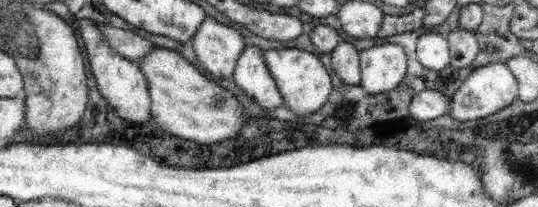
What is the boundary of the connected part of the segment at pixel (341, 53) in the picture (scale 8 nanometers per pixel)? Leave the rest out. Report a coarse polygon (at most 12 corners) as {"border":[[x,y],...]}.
{"border":[[341,41],[331,67],[344,84],[361,83],[360,52]]}

